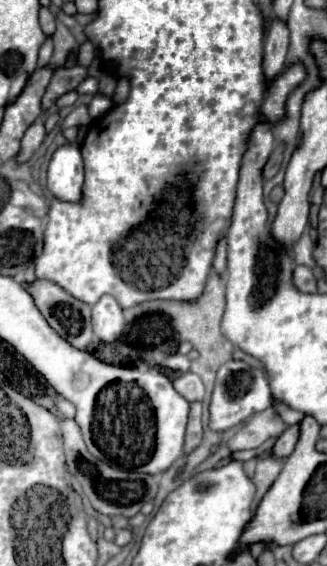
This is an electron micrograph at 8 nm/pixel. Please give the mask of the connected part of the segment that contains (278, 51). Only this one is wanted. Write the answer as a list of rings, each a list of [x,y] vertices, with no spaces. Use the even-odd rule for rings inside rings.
[[[274,18],[264,40],[262,68],[264,68],[266,84],[270,84],[280,74],[286,60],[286,50],[288,50],[288,26],[278,18]]]

